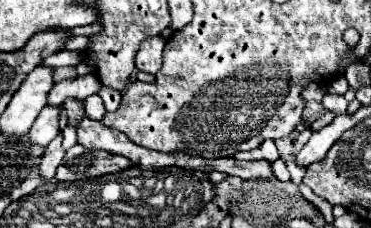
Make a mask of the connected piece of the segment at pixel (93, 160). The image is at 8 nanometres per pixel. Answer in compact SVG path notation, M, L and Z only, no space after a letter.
M76 144L66 152L66 158L62 160L62 166L58 166L56 178L64 180L64 182L76 182L76 180L84 180L84 178L96 178L96 176L106 176L106 174L114 174L114 172L122 172L126 168L132 168L136 164L132 164L128 158L112 154L112 152L104 152L104 150L86 150L84 146Z

